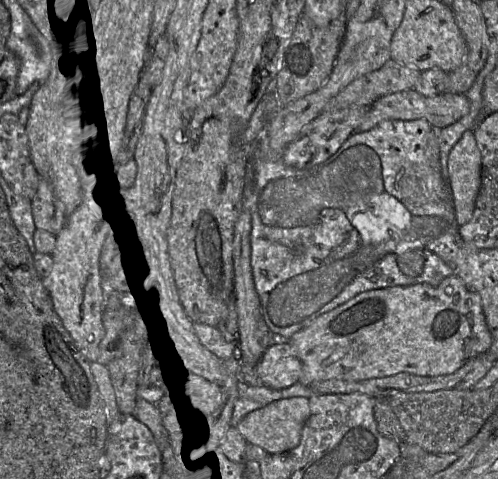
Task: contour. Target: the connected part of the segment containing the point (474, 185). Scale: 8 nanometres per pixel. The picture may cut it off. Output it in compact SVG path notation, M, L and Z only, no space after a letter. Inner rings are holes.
M473 130L464 132L448 157L448 186L458 226L470 221L481 187L481 153Z

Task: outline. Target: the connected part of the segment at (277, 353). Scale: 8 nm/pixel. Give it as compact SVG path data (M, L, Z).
M288 343L274 344L264 350L256 366L256 381L271 389L288 388L299 381L302 364Z

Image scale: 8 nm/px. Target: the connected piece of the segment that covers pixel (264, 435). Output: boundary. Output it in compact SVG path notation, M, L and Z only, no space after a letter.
M292 397L271 402L247 414L235 428L249 443L268 454L280 454L295 448L301 439L301 431L309 417L309 401L303 397Z

